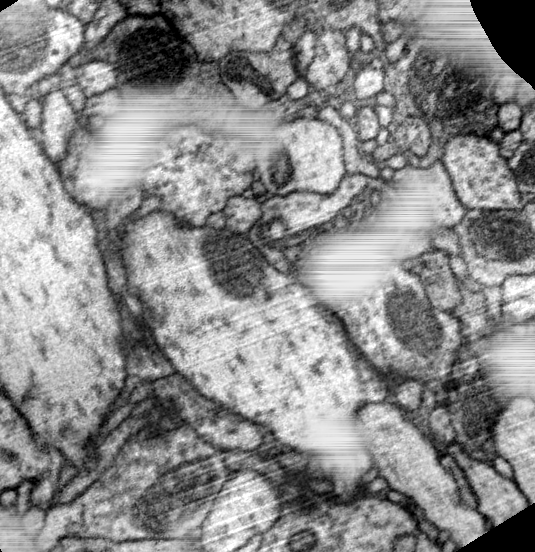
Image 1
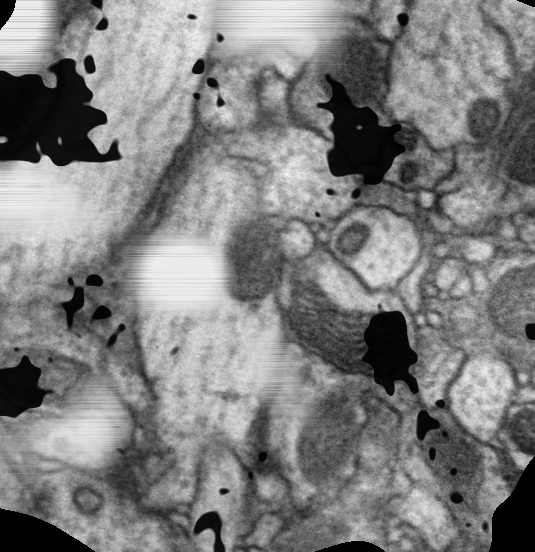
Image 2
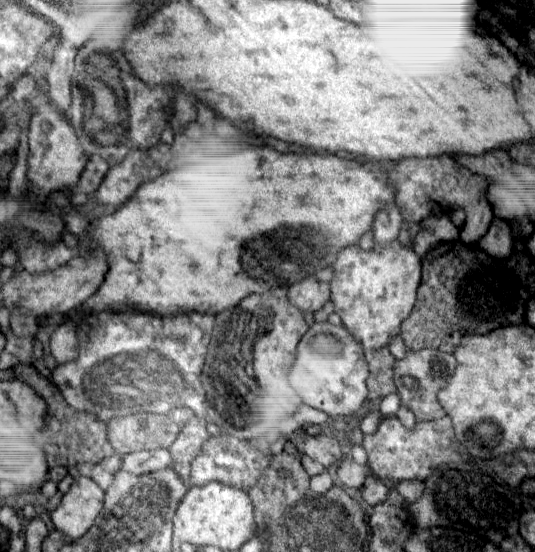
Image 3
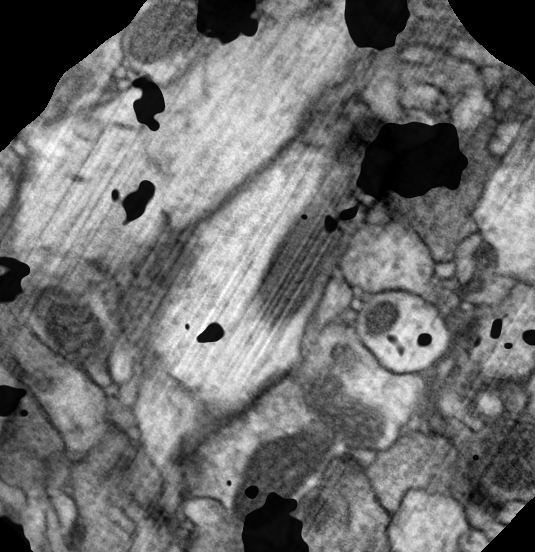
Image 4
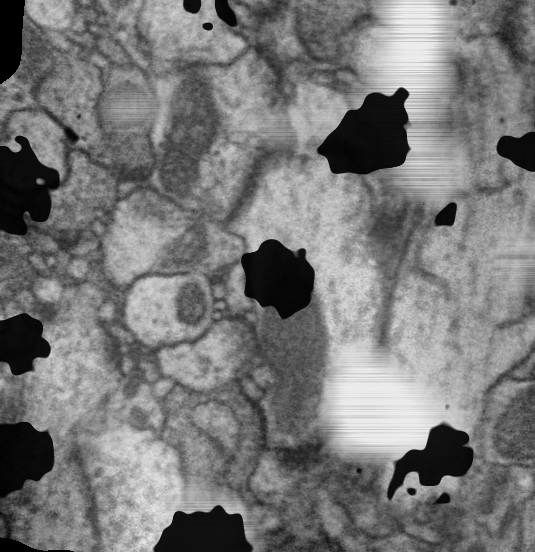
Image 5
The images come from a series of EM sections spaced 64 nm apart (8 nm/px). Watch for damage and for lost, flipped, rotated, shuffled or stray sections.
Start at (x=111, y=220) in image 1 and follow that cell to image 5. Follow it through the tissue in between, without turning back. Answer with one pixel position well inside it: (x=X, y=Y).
(x=261, y=376)

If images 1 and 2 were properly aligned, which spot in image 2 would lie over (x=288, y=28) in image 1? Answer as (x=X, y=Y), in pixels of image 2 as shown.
(x=465, y=151)

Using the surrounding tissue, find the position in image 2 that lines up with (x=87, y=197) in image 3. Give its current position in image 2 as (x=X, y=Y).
(x=139, y=425)

